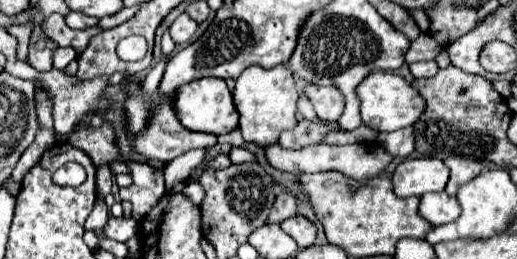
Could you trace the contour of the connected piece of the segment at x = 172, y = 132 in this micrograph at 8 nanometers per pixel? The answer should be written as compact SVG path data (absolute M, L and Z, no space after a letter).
M171 101L155 103L149 127L135 139L135 149L147 157L171 161L191 149L209 149L217 143L213 133L195 133L185 129L175 111L167 105Z

